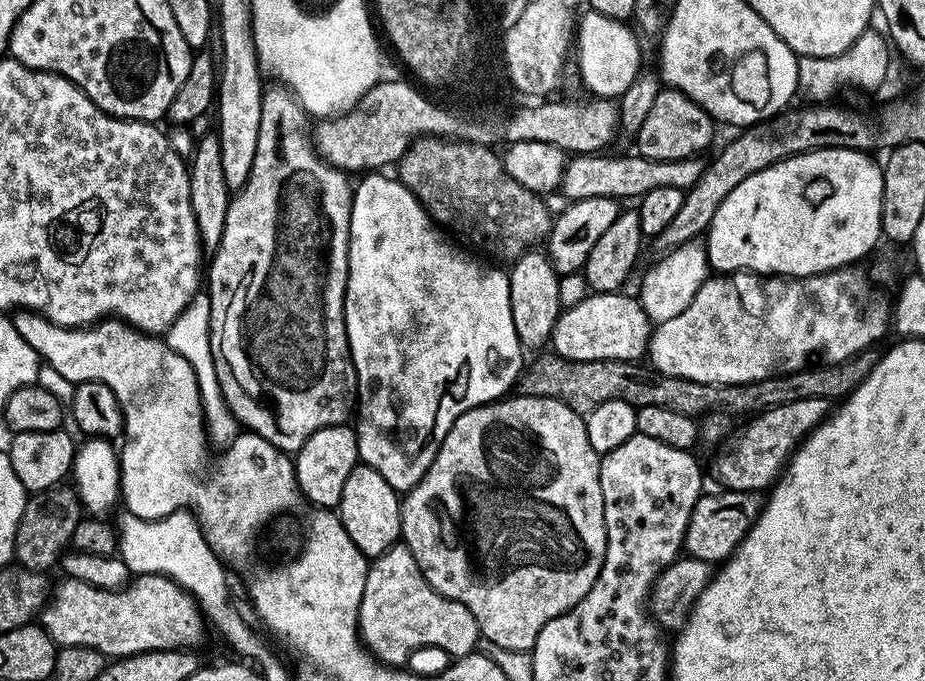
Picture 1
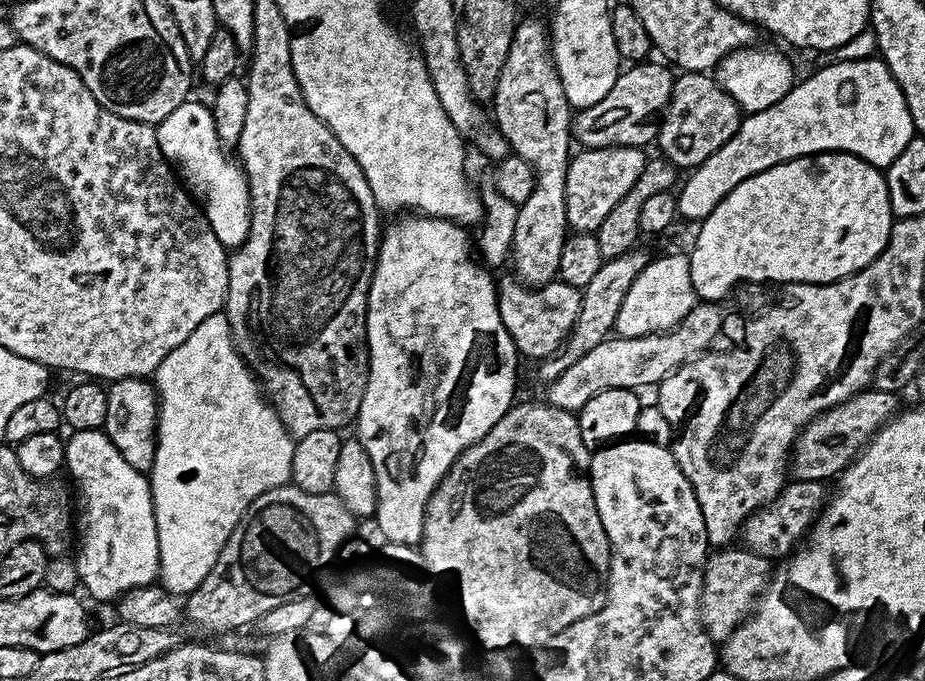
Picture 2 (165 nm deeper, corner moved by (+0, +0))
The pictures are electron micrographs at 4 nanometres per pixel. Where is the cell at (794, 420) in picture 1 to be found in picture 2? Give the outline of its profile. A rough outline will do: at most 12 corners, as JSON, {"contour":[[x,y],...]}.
{"contour":[[877,388],[818,413],[796,436],[790,476],[828,482],[897,415]]}

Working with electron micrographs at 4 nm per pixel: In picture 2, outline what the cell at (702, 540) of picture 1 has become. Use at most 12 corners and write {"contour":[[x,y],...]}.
{"contour":[[819,480],[785,483],[742,525],[742,544],[783,561],[826,503]]}

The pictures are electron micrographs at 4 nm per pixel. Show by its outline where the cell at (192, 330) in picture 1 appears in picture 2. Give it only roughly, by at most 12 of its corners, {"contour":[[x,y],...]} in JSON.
{"contour":[[210,314],[156,367],[159,579],[210,574],[294,437]]}

